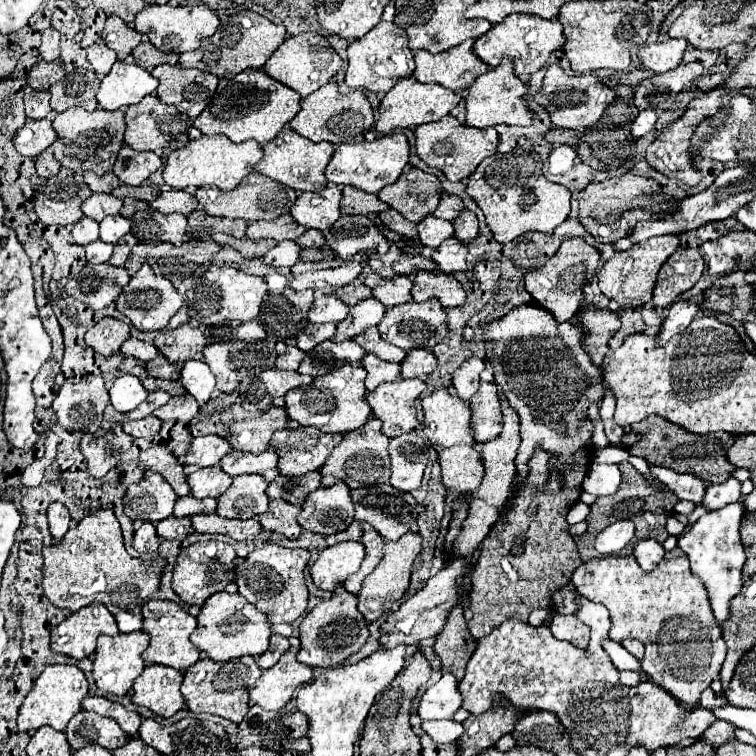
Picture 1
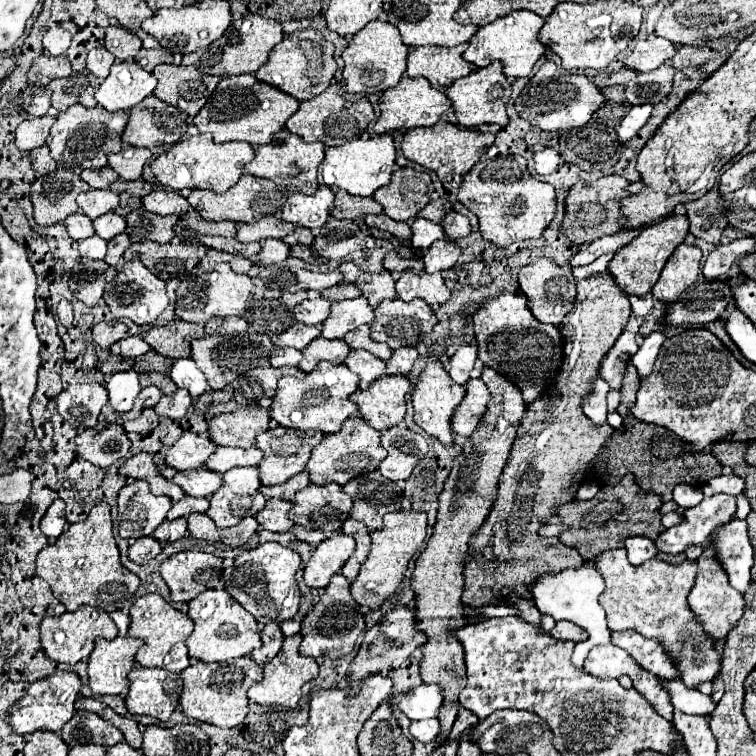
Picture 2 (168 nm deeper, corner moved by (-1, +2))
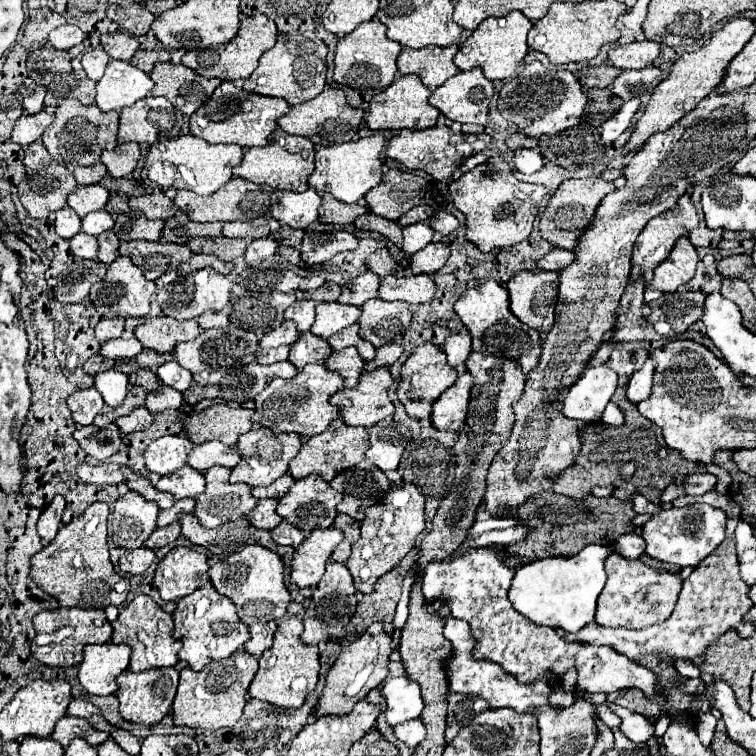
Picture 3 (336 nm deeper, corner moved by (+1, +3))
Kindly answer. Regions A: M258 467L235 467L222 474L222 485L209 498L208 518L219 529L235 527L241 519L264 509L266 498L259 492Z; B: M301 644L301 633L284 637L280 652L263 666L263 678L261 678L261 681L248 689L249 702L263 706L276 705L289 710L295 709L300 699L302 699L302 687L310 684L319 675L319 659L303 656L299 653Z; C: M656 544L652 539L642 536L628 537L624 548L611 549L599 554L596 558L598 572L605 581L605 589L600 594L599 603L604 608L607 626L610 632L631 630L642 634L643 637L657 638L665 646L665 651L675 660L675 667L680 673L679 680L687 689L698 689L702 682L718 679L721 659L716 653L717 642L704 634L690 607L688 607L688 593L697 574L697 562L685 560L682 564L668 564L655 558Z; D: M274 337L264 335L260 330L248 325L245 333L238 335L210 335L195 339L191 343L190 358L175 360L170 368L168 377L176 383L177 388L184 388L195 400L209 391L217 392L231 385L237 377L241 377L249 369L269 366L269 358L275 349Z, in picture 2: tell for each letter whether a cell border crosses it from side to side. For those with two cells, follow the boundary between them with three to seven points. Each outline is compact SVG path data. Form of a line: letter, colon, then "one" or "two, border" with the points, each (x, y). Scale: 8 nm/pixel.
A: one
B: one
C: two, border (625, 548), (627, 560), (631, 564), (636, 565), (648, 558), (654, 558)
D: two, border (190, 357), (203, 374), (210, 390)

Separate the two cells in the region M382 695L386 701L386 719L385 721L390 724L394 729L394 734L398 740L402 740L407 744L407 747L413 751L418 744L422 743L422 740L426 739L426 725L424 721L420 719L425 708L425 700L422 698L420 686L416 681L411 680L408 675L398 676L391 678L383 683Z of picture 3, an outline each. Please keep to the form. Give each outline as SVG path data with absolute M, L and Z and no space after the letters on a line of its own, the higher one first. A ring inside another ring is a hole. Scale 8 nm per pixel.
M408 675L385 681L382 695L386 701L385 721L392 727L420 718L425 708L420 686Z
M420 718L410 720L407 722L401 722L400 724L393 726L394 734L398 740L402 740L407 744L407 747L413 751L418 744L422 743L422 740L426 739L426 725Z

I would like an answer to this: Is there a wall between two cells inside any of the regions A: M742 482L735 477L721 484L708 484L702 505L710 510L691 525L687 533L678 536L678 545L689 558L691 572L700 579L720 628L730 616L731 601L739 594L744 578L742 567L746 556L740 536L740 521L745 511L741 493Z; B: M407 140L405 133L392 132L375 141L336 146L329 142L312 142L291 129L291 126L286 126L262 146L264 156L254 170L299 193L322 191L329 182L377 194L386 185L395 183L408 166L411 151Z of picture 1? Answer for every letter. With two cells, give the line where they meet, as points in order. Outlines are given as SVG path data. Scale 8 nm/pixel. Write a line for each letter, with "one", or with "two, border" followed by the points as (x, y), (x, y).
A: two, border (741, 500), (729, 502), (721, 508), (710, 511)
B: two, border (336, 146), (324, 168), (324, 177), (327, 182)

